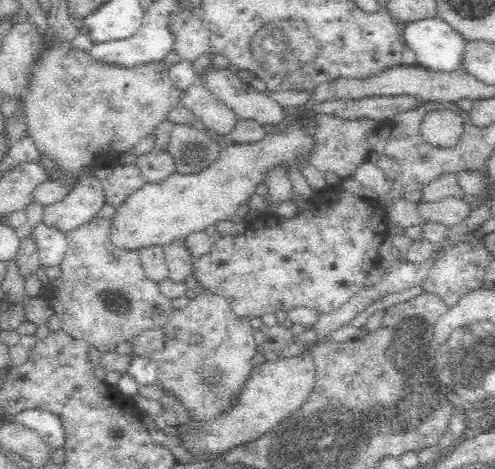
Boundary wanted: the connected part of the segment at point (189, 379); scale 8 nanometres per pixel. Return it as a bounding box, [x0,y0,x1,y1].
[132,291,257,422]

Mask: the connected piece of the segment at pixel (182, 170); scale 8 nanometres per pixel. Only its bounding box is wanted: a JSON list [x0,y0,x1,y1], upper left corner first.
[165,124,221,174]

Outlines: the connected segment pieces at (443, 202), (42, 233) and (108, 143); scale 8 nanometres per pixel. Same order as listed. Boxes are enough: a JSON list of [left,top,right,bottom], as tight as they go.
[[417,196,473,226],[32,223,68,267],[26,41,183,188]]

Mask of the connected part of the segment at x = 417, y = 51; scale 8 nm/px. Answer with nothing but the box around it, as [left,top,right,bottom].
[400,16,466,72]

